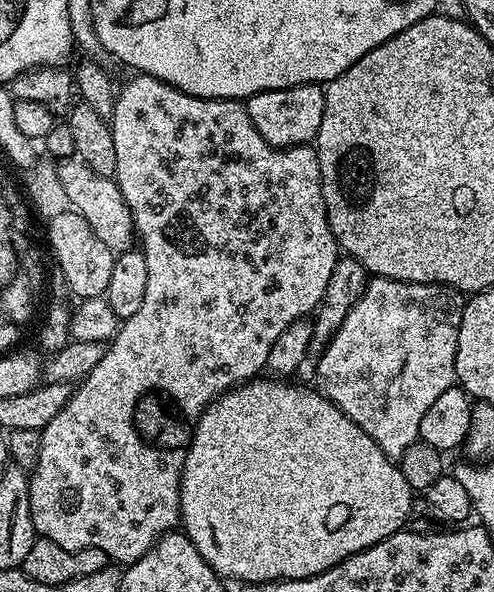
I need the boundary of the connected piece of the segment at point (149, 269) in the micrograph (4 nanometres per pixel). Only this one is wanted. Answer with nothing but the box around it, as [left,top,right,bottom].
[28,73,338,564]

